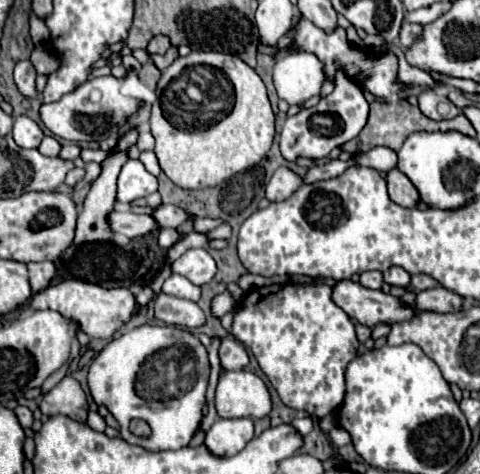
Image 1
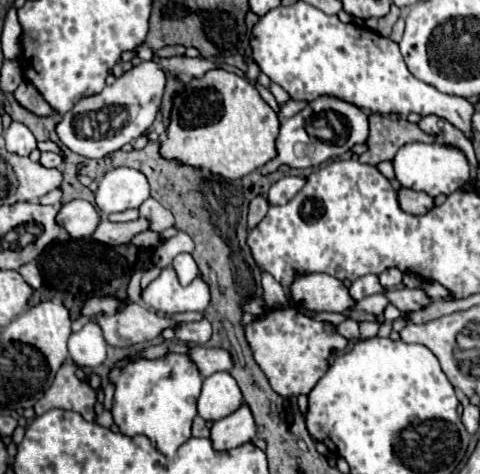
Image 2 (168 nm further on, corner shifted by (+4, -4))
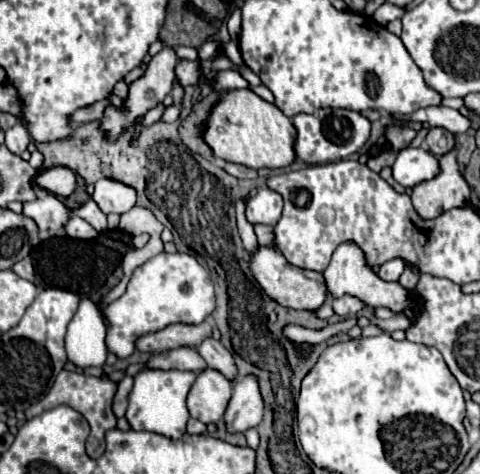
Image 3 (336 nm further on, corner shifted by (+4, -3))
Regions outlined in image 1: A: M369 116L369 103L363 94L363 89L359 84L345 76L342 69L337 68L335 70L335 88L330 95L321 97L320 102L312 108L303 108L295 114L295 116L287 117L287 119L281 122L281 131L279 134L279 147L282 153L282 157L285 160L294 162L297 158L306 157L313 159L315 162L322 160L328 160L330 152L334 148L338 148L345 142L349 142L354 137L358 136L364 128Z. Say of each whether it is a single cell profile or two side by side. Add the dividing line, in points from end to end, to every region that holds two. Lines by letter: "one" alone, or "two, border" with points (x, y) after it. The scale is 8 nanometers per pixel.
A: one

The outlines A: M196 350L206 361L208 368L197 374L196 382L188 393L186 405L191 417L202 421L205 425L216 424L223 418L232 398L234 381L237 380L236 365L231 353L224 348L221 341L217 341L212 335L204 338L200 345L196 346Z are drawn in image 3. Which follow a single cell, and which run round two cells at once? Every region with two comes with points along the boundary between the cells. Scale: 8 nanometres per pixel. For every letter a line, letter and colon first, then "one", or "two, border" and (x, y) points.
A: two, border (208, 368), (211, 367), (219, 370), (233, 381)

